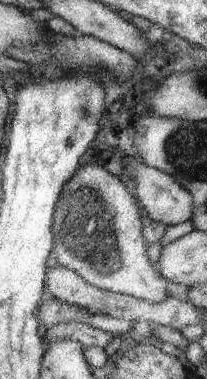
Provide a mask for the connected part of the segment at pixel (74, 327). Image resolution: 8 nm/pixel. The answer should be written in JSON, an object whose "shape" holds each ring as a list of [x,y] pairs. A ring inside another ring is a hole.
{"shape":[[[69,322],[69,324],[59,324],[55,328],[51,328],[44,332],[45,343],[48,345],[51,340],[58,340],[59,338],[71,338],[83,342],[86,348],[101,347],[106,349],[109,344],[114,340],[115,334],[107,332],[88,323]]]}

